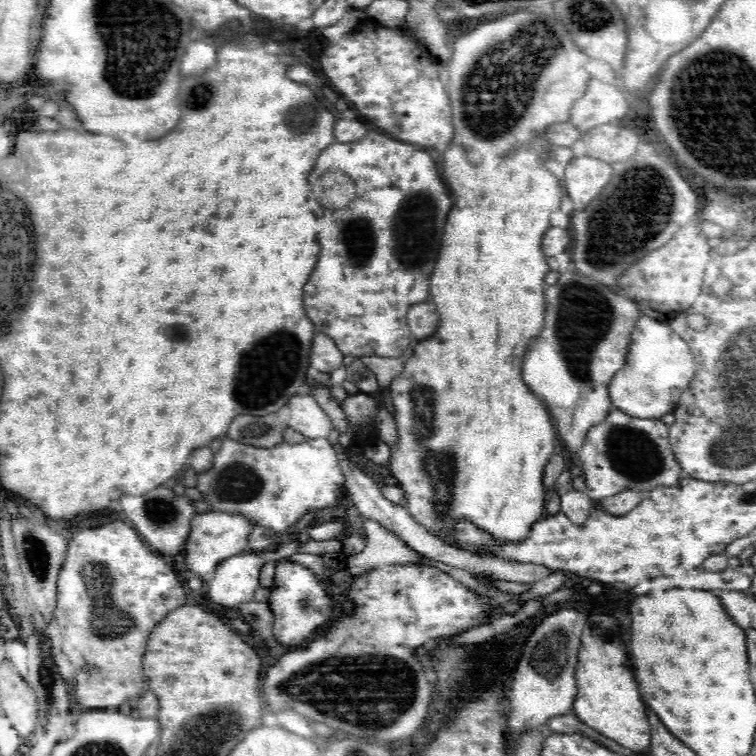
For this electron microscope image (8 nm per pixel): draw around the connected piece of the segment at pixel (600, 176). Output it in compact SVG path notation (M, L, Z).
M574 156L564 173L564 186L576 210L584 210L611 180L610 163L587 156Z

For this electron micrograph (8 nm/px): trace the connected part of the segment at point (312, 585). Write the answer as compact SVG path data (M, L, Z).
M290 560L276 562L273 585L267 603L274 615L273 637L280 644L294 644L300 646L312 636L312 632L326 624L334 614L334 600L330 598L327 585L321 583L314 572L307 567Z

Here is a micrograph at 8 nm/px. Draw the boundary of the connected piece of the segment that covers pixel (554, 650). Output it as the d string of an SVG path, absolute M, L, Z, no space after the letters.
M559 609L554 613L550 613L534 629L524 646L511 680L509 728L512 729L512 732L518 733L519 730L534 728L537 724L546 723L552 716L573 713L572 704L574 704L577 694L578 650L587 620L586 615L577 609Z

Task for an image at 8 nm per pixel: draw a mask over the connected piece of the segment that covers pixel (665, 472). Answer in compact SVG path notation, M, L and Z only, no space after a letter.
M612 409L608 417L588 431L577 455L586 481L584 491L592 501L614 496L626 489L641 489L648 494L653 488L678 484L682 476L681 466L671 449L669 426L661 419L632 419L618 410Z

